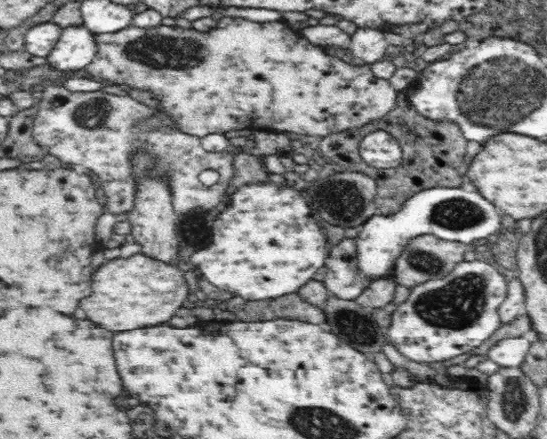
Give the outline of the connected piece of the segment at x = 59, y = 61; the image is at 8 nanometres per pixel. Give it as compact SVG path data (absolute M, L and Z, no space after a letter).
M84 25L62 28L54 49L47 55L48 64L63 72L74 72L92 63L97 52L95 33Z

